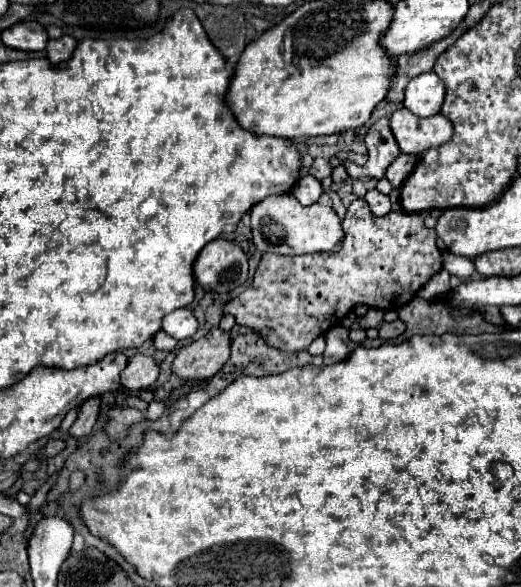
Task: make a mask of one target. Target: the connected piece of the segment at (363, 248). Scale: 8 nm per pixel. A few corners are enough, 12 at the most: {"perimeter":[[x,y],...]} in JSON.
{"perimeter":[[355,199],[337,253],[263,253],[223,313],[285,353],[403,307],[443,257]]}

